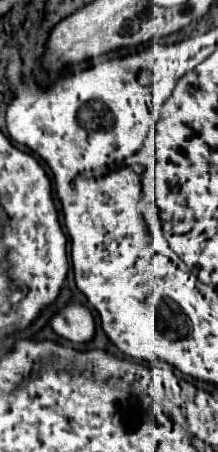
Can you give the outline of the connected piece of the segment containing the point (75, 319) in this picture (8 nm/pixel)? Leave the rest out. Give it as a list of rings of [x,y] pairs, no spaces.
[[[78,303],[62,307],[50,325],[56,335],[68,339],[70,343],[90,343],[96,333],[92,313]]]

